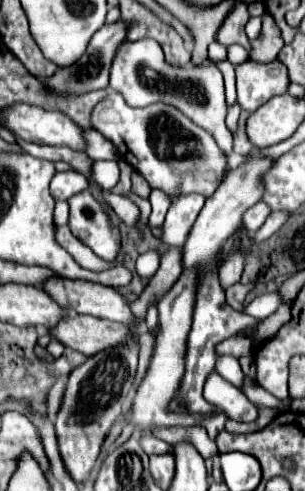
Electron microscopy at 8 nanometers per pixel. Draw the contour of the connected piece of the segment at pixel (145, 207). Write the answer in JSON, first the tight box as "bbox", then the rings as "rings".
{"bbox":[129,195,151,226],"rings":[[[129,195],[129,199],[133,201],[140,209],[140,223],[141,225],[147,226],[149,215],[151,213],[151,204],[148,199],[141,199],[137,195]]]}

